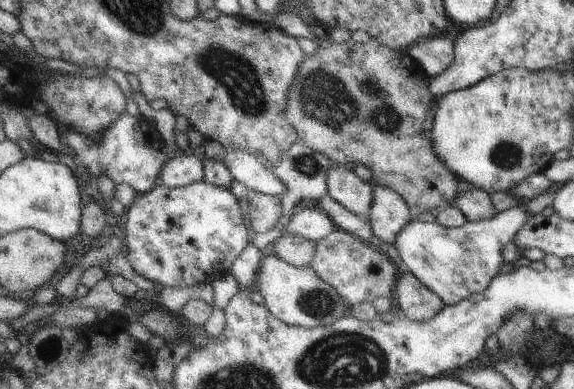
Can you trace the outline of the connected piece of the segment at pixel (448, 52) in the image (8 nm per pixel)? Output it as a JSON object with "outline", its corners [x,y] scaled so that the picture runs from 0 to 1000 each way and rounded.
{"outline":[[[767,90],[728,103],[709,131],[747,201],[765,193],[784,170],[793,147],[791,126],[791,111]]]}

